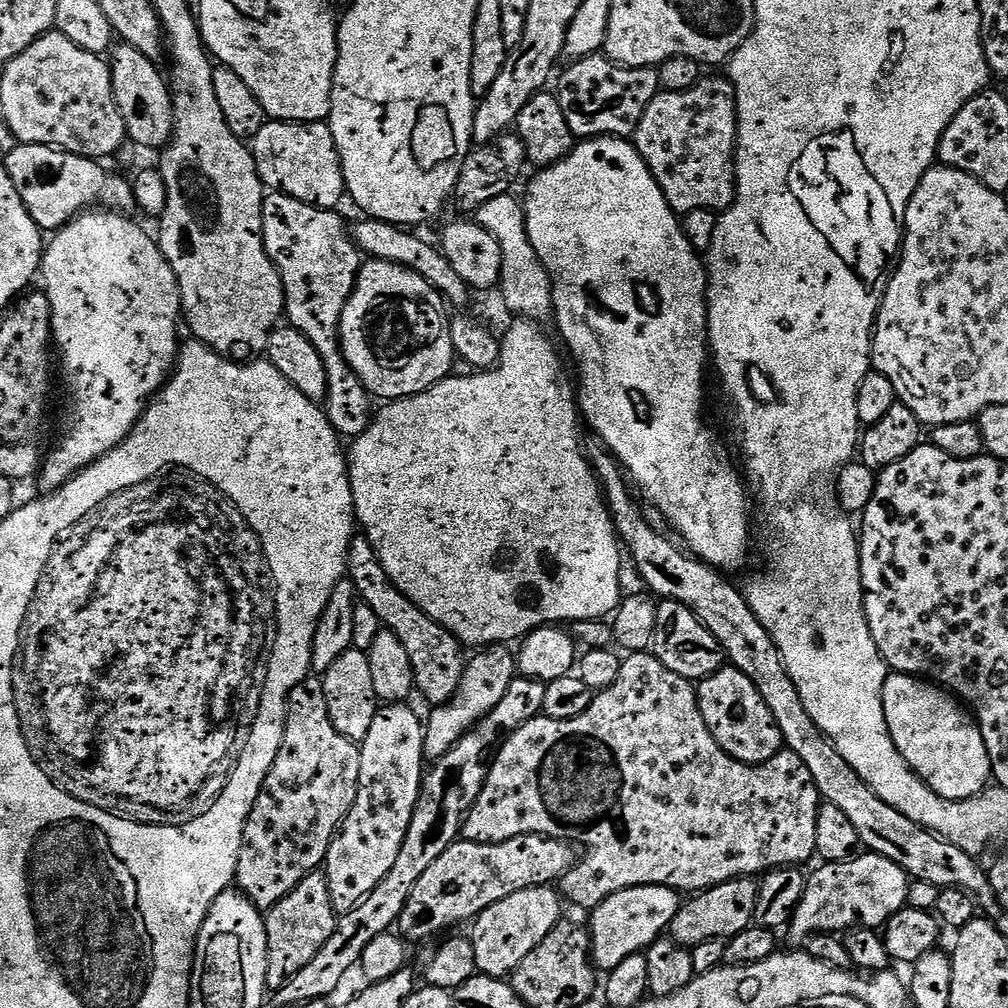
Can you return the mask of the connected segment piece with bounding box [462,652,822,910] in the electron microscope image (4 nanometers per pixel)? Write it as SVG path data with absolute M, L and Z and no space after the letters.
M633 652L621 659L618 678L614 678L612 685L604 691L595 693L591 706L578 714L578 718L555 720L541 714L526 722L501 743L492 767L488 769L482 794L478 794L478 802L474 802L464 820L462 836L475 844L497 844L519 836L549 836L579 846L582 855L559 880L558 891L567 903L569 900L580 908L591 910L606 902L610 894L618 894L618 890L634 886L653 884L675 888L681 894L695 894L705 888L713 888L715 884L725 884L728 880L756 878L774 868L804 866L808 859L816 856L816 827L821 803L822 797L816 789L814 778L810 778L810 770L806 770L806 762L802 762L798 754L782 750L764 764L744 764L734 759L721 750L719 742L710 734L698 706L693 681L674 674L674 670L666 670L666 666L662 666L662 662L658 662L658 658L648 652Z

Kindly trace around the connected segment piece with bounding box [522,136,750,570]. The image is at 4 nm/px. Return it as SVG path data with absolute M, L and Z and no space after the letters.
M597 136L595 138L584 138L579 141L573 147L572 151L568 153L564 159L553 164L552 167L546 168L535 173L537 176L533 178L528 184L528 197L523 197L522 203L524 206L524 221L526 222L526 230L528 231L528 237L530 242L534 246L534 250L538 254L540 264L543 271L546 273L547 279L550 281L550 287L552 290L552 307L554 309L554 317L556 316L556 328L560 331L562 339L568 343L568 348L572 351L572 356L576 359L576 372L580 375L581 388L578 388L578 408L584 416L588 419L588 424L597 432L599 443L603 444L607 451L611 452L615 456L616 461L620 463L621 469L626 473L627 479L640 487L639 495L644 495L643 503L647 505L649 509L657 508L658 511L664 515L664 520L673 528L671 531L675 533L677 537L686 545L687 551L691 552L697 560L702 560L706 564L711 564L713 568L717 570L728 570L724 568L740 568L744 564L744 559L748 556L748 520L750 524L750 512L748 516L748 492L746 487L745 477L742 475L741 469L732 465L732 460L728 457L728 452L724 449L722 441L716 437L716 432L712 428L707 428L704 425L704 420L700 415L704 412L704 367L709 367L710 364L710 345L708 342L708 270L705 261L702 259L701 253L695 252L690 246L690 242L686 238L684 233L684 226L681 217L677 213L673 212L672 208L666 202L666 198L662 194L662 190L658 186L658 182L654 178L654 174L646 166L646 162L640 157L639 150L636 149L635 143L631 139L621 138L618 136Z

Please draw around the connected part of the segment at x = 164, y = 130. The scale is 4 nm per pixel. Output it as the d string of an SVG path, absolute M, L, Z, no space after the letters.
M117 43L111 49L110 56L112 89L128 131L128 140L141 144L144 148L163 149L172 139L172 131L176 129L176 111L172 108L169 81L160 77L160 72L156 69L157 61L146 58L146 54L134 50L134 46Z

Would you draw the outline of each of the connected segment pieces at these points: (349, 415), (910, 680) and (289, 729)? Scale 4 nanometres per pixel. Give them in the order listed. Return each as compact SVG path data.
M272 192L264 198L264 245L266 254L276 264L284 283L284 306L286 320L291 327L298 329L303 336L318 350L322 362L326 366L328 379L328 399L326 411L328 421L337 433L344 438L355 438L368 429L374 419L373 397L364 389L364 383L352 372L352 367L344 361L340 350L340 315L356 285L356 277L360 275L362 252L354 236L348 233L341 213L326 208L315 208L306 202L298 202L285 196L282 192Z
M889 674L882 690L882 706L886 714L888 733L894 746L898 746L898 754L906 758L906 762L918 774L920 781L930 786L934 794L947 800L965 800L977 796L989 787L992 767L986 754L986 742L982 742L979 724L955 695L918 676Z
M315 679L302 681L288 695L288 720L284 723L284 737L278 758L274 758L274 766L270 766L270 774L266 774L258 802L254 802L254 810L250 810L250 818L244 823L244 841L236 867L235 883L248 901L261 910L282 902L282 898L286 898L286 894L290 894L290 890L302 882L302 878L323 865L330 842L336 837L340 823L354 806L358 794L360 750L357 741L347 740L338 734L338 730L334 730L323 683Z

